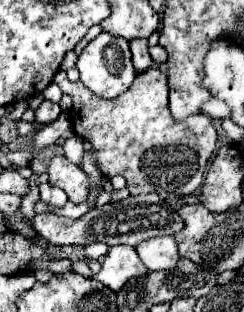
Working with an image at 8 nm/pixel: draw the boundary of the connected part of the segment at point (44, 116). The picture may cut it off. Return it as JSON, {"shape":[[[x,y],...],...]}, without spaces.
{"shape":[[[44,100],[44,102],[34,110],[34,118],[36,118],[38,122],[42,122],[42,124],[54,122],[54,120],[58,118],[58,114],[60,114],[60,106],[54,104],[54,102],[48,102],[48,100]]]}

